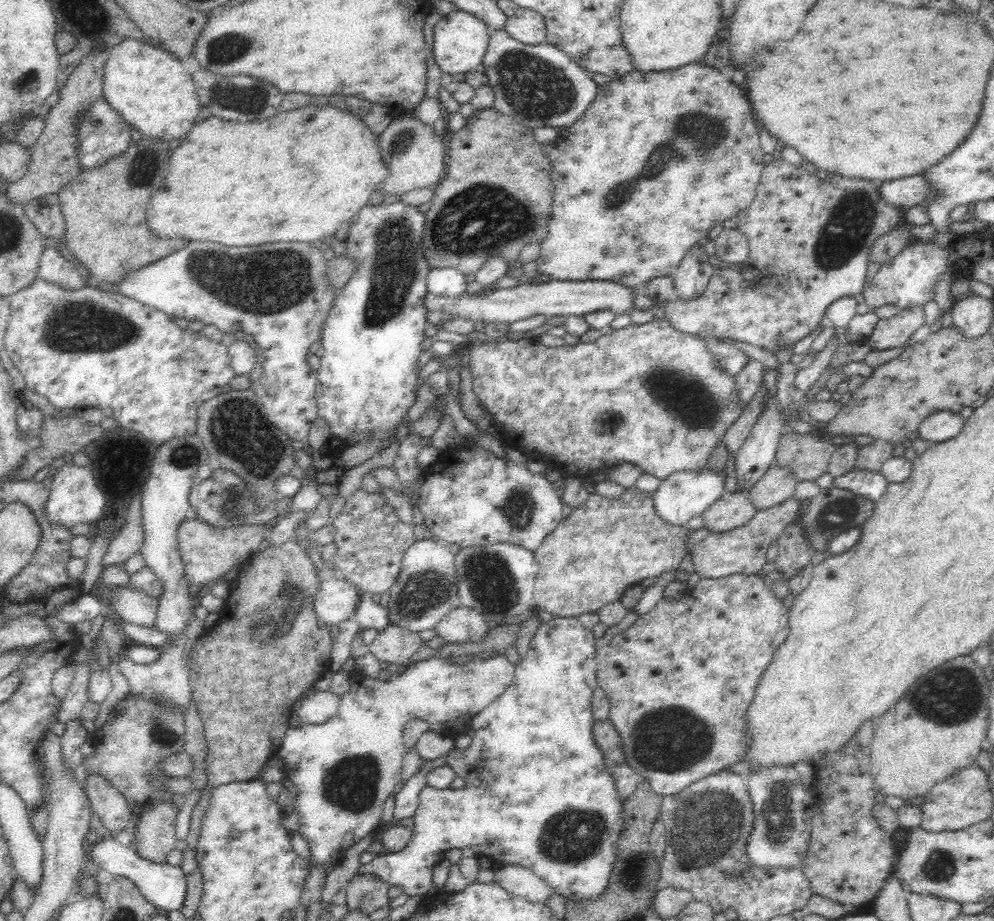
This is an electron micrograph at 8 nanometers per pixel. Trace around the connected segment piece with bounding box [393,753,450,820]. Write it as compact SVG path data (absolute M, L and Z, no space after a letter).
M450 753L440 756L430 762L423 762L420 772L414 775L410 780L403 782L401 790L394 795L394 820L402 820L402 818L410 818L418 808L418 794L426 786L426 778L428 772L435 767L448 765L450 762Z

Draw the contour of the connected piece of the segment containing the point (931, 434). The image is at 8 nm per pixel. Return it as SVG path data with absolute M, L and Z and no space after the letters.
M941 410L923 418L917 431L920 438L931 443L941 443L960 434L964 423L965 419L959 413Z

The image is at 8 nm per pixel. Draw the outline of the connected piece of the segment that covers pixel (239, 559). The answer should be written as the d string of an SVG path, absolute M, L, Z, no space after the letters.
M282 497L272 504L278 514L264 524L246 524L240 527L218 528L204 523L194 515L184 518L176 530L176 542L182 555L182 562L184 563L184 570L186 579L191 585L202 585L204 583L214 581L219 576L225 575L230 569L237 565L243 565L256 552L259 551L262 540L267 538L268 532L274 528L278 521L295 512L292 506L294 497Z

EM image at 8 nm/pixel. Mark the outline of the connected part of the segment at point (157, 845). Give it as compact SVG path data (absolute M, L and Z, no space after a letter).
M160 803L139 815L136 831L132 836L132 849L154 863L167 863L166 856L178 841L176 836L176 815L174 803Z

